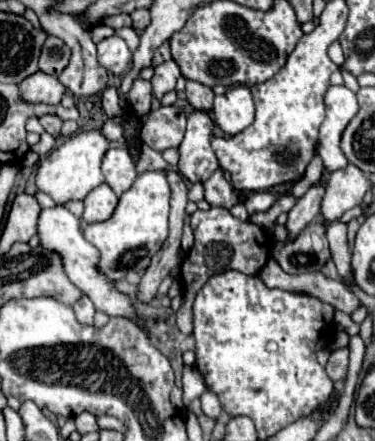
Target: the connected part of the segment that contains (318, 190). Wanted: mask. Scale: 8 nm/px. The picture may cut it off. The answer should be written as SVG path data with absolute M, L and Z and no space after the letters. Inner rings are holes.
M319 183L311 185L309 191L297 201L297 205L289 211L289 219L285 223L289 241L293 241L309 223L319 219L319 205L323 197L323 187Z

